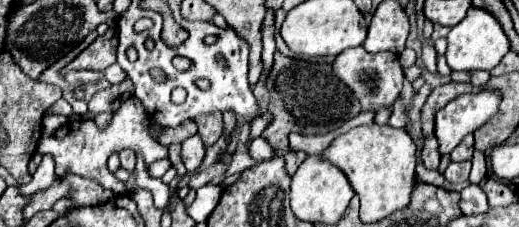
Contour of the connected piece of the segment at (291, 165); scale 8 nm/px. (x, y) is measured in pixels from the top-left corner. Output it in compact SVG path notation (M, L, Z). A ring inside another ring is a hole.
M288 151L288 153L284 155L284 159L286 159L286 171L288 171L288 175L292 177L294 171L298 169L298 165L306 159L306 153L304 153L304 151Z

